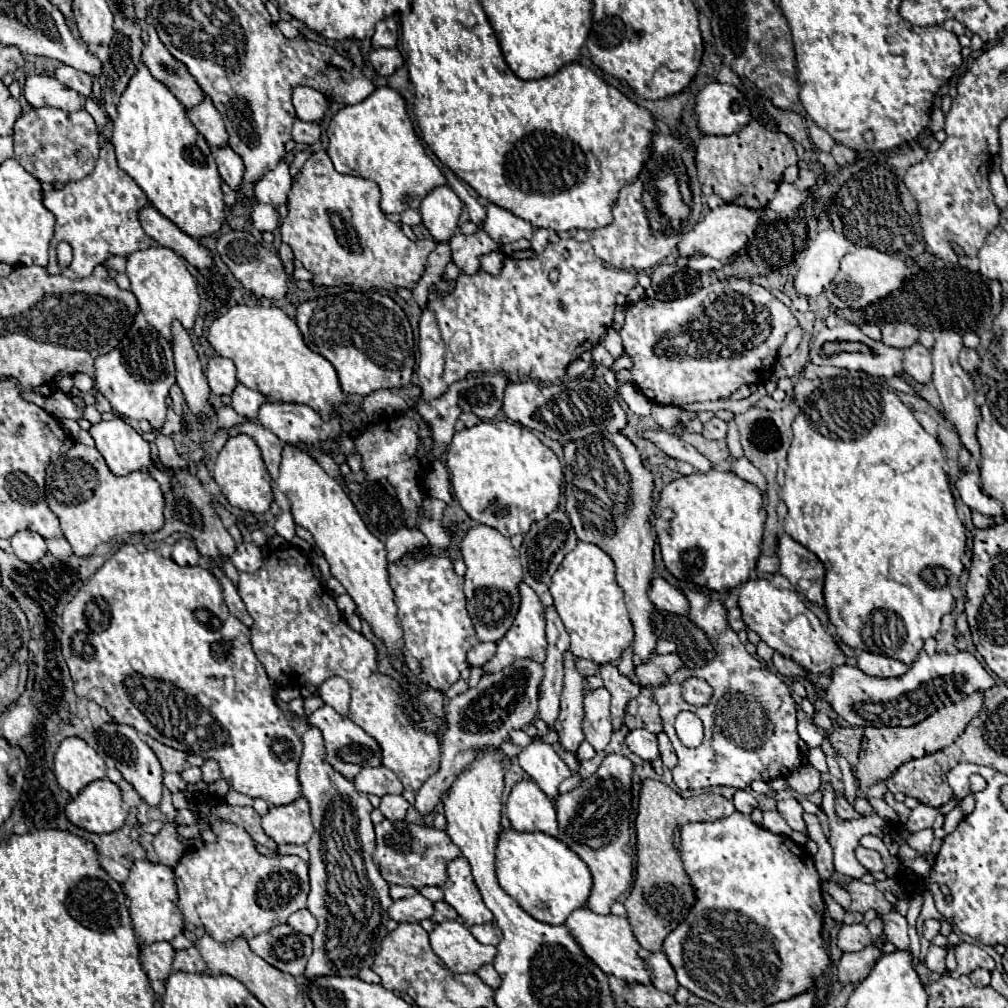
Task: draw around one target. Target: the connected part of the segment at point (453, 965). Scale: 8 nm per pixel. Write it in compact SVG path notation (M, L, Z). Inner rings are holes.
M457 920L441 922L431 932L431 948L451 972L477 972L483 964L493 962L497 948L485 946L473 938L469 928Z

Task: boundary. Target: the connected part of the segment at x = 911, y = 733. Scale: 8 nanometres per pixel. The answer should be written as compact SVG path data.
M977 692L977 694L967 696L963 702L957 702L955 706L945 706L943 710L937 710L931 718L925 718L923 722L909 728L873 728L873 726L865 728L859 762L853 774L857 786L861 790L867 790L875 782L887 780L901 764L947 748L963 734L967 724L979 714L981 706L983 706L983 694Z

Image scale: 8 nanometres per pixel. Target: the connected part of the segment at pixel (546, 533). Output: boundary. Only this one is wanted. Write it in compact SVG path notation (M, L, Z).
M553 510L545 520L535 522L531 526L531 530L523 536L523 544L519 548L521 550L521 564L523 564L523 582L537 592L543 606L553 604L553 598L549 594L551 574L555 574L563 556L567 552L571 552L575 546L577 546L577 536L575 536L573 526L571 526L571 522L563 510Z

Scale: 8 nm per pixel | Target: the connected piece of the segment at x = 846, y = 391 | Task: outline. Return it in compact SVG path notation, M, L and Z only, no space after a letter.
M835 376L823 380L821 386L809 394L807 402L803 404L799 416L793 420L791 428L793 428L793 442L787 456L789 468L785 472L785 484L781 488L781 498L787 506L785 532L823 562L827 570L825 588L823 588L825 608L829 612L831 624L835 624L837 628L837 636L853 650L871 650L873 654L891 656L905 664L911 664L923 650L923 642L939 632L941 616L953 610L955 600L951 588L957 586L959 574L963 572L961 556L967 544L965 526L961 524L955 510L955 498L945 472L945 456L939 440L923 430L923 426L915 420L913 412L901 402L901 398L893 390L887 390L881 382L867 382L857 376Z

